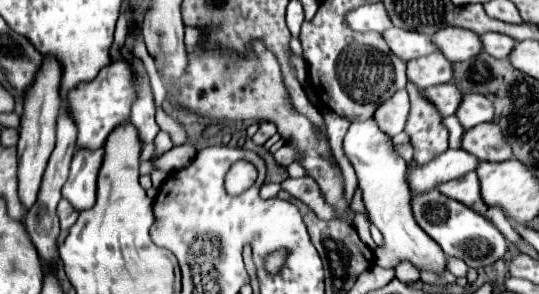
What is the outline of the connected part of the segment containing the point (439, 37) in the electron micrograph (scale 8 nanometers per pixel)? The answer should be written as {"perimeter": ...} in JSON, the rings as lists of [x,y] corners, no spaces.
{"perimeter":[[[443,28],[433,34],[433,42],[445,56],[449,56],[451,62],[471,60],[473,56],[481,54],[481,36],[467,28]]]}

